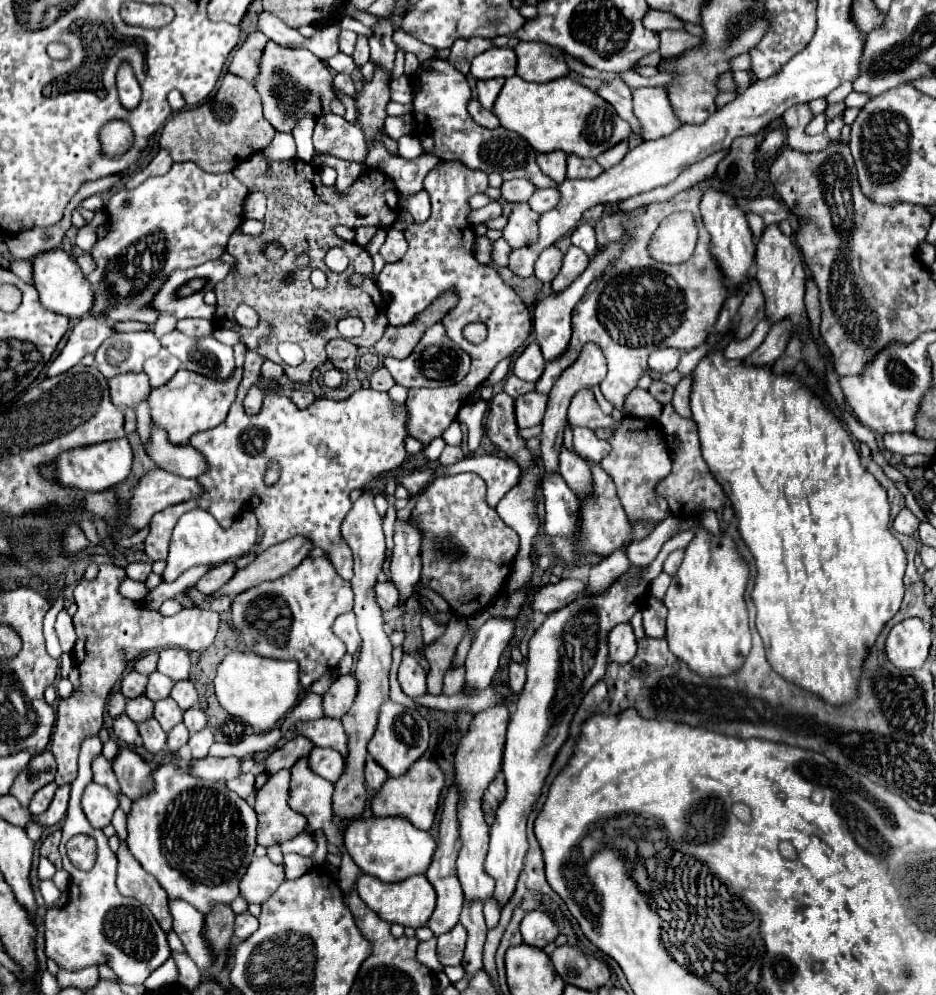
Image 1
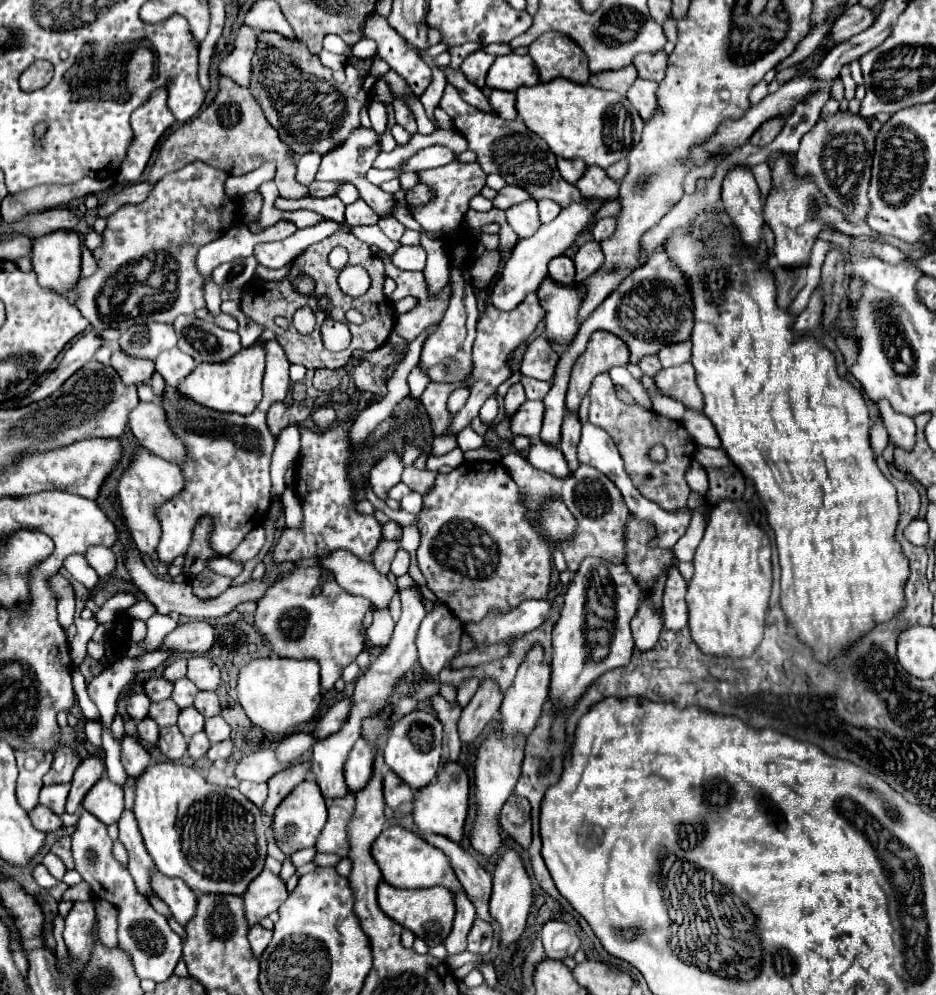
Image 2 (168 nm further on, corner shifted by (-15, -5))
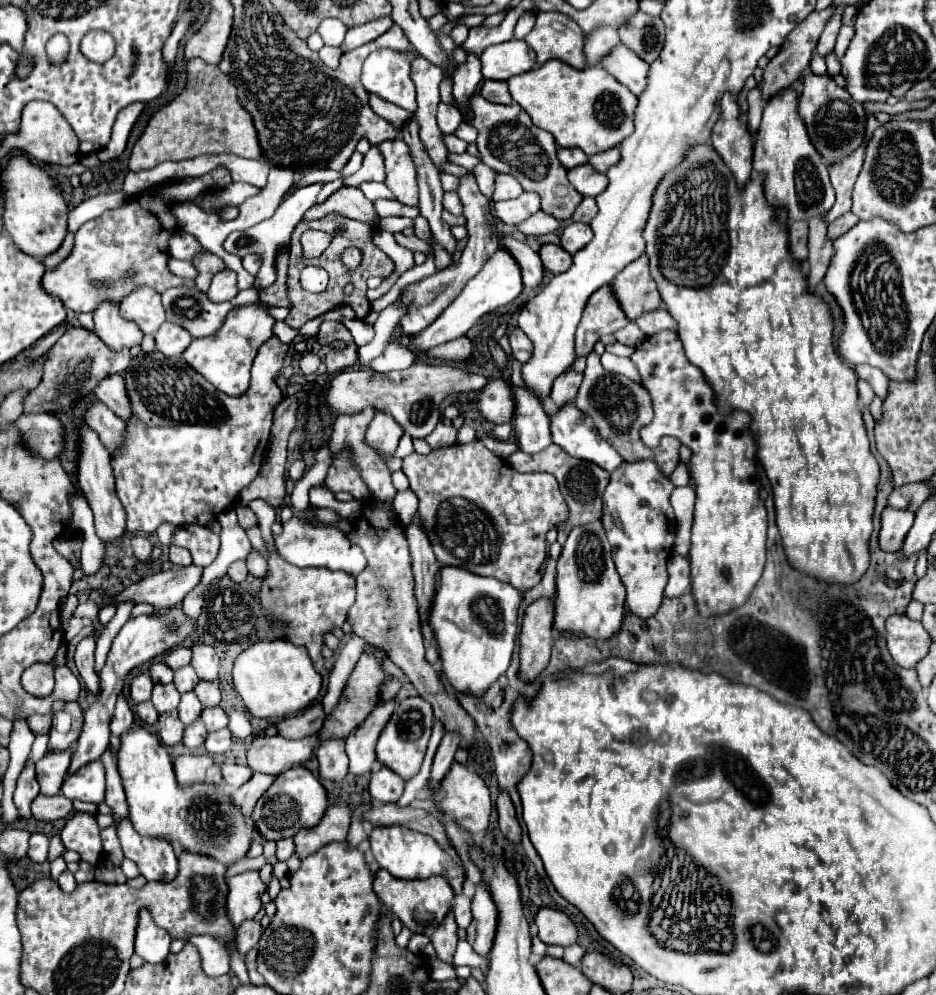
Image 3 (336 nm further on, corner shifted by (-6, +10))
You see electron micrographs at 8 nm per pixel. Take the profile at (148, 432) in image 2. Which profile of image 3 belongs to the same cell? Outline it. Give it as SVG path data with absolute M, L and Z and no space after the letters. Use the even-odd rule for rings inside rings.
M112 373L110 377L104 377L96 389L94 395L104 401L120 419L126 419L130 413L130 401L126 395L126 387L124 387L124 379L118 373Z

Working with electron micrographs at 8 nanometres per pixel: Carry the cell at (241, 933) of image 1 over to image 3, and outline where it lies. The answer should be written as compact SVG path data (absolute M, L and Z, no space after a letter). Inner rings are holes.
M250 919L244 921L238 929L236 929L236 949L240 951L240 955L246 955L260 939L260 923Z

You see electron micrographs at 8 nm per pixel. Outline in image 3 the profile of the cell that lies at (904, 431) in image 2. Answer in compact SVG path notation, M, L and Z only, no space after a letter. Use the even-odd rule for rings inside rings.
M858 365L856 367L856 375L864 381L868 381L872 387L874 387L874 393L878 397L886 397L886 389L888 389L888 377L876 369L876 367L870 367L870 365Z

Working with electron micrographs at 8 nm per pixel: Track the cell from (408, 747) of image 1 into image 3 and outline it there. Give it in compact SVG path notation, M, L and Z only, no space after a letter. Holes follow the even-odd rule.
M422 697L404 699L394 709L388 725L384 727L384 731L378 739L378 745L376 745L378 761L384 767L398 773L404 781L412 779L414 775L418 775L418 771L422 767L426 747L428 747L428 739L430 739L430 731L432 731L432 705L428 701L424 701Z

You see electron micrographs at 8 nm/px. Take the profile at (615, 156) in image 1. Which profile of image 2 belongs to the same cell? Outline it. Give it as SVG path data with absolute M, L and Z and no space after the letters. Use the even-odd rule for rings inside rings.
M623 158L623 160L619 160L619 162L615 162L613 166L609 166L607 168L607 174L613 178L613 180L617 180L617 182L621 182L621 178L627 174L627 160Z

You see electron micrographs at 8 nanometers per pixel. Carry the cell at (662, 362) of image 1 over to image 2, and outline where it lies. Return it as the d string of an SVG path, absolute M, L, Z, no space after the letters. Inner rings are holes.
M681 342L681 344L671 344L659 352L659 360L663 368L679 366L691 360L691 342Z

